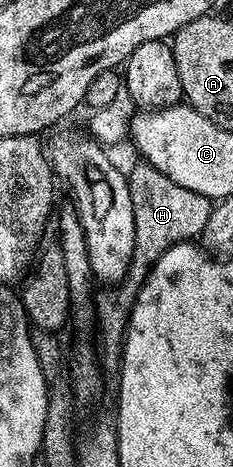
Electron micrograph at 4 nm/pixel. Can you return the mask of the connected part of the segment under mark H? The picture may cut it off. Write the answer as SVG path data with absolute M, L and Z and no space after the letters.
M139 162L132 172L126 173L129 194L133 198L133 218L135 219L135 245L133 258L129 262L127 277L114 287L104 287L104 292L94 297L93 312L97 317L97 326L103 331L103 344L111 356L118 357L127 331L127 320L131 317L137 294L145 278L153 270L157 258L178 244L185 244L202 237L205 222L213 207L213 200L201 194L179 186L173 179L167 178L161 170L146 162Z

